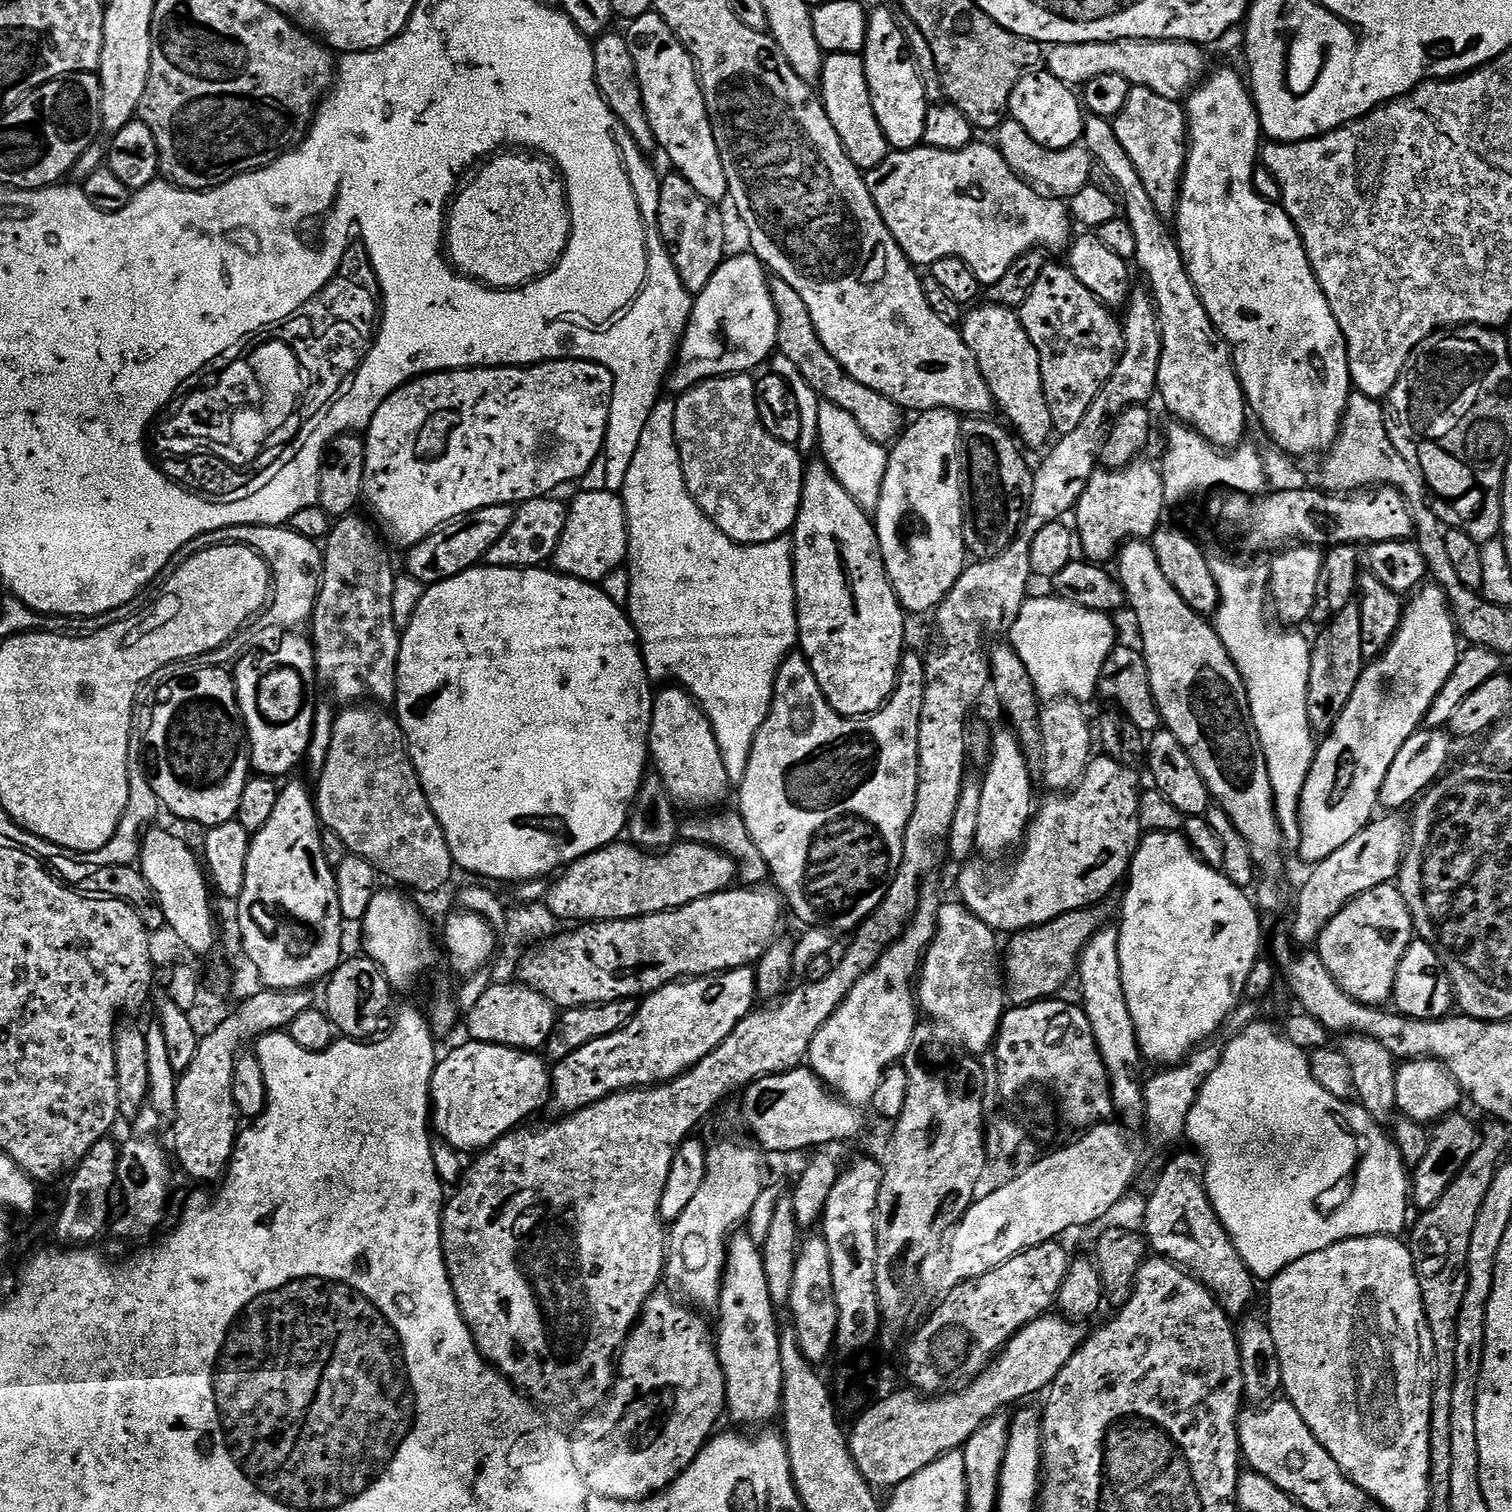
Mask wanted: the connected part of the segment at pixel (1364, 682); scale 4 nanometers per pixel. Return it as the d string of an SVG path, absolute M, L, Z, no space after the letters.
M1439 586L1428 587L1421 587L1409 599L1413 600L1407 601L1400 629L1394 634L1388 649L1365 667L1358 678L1358 686L1354 686L1354 694L1350 694L1350 702L1346 702L1346 710L1342 710L1342 718L1338 718L1334 730L1319 741L1316 757L1310 764L1310 774L1306 776L1306 786L1298 789L1301 812L1298 852L1304 855L1308 866L1315 866L1321 860L1330 858L1334 850L1346 846L1354 834L1372 823L1372 811L1377 811L1382 778L1386 778L1390 762L1394 762L1406 738L1421 731L1434 698L1438 698L1442 686L1446 686L1452 671L1456 669L1458 633L1456 623L1452 621L1452 610L1448 607L1448 595Z

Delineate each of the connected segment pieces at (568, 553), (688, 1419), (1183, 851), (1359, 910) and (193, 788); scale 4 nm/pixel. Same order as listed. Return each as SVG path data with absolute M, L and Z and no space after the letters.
M615 491L580 492L570 500L566 530L556 547L555 571L579 580L601 582L628 559L628 515Z
M664 1290L652 1293L652 1297L644 1304L644 1309L641 1310L635 1326L629 1332L627 1340L624 1341L624 1347L618 1353L618 1375L607 1400L600 1405L597 1411L579 1417L575 1421L576 1429L570 1432L574 1466L578 1466L578 1474L582 1474L588 1489L598 1493L599 1496L615 1500L647 1500L649 1496L663 1492L668 1485L675 1482L690 1467L696 1455L704 1449L706 1441L717 1431L716 1423L719 1422L720 1415L722 1417L725 1415L724 1371L716 1353L713 1329L711 1327L708 1329L708 1324L700 1317L703 1315L699 1311L693 1310L687 1303L684 1304L679 1304L674 1297L667 1296Z
M1149 831L1141 839L1132 859L1131 869L1126 877L1128 889L1124 892L1124 905L1118 908L1118 927L1120 930L1120 941L1118 942L1118 958L1122 962L1122 990L1126 990L1126 1006L1130 1006L1130 1018L1134 1018L1134 1030L1140 1043L1140 1055L1145 1061L1153 1060L1156 1066L1171 1066L1185 1060L1193 1048L1213 1039L1219 1028L1223 1029L1228 1023L1228 1017L1245 999L1244 987L1246 978L1254 966L1256 960L1261 959L1260 952L1260 928L1256 925L1257 905L1253 897L1245 889L1240 888L1223 871L1211 868L1203 864L1198 857L1192 853L1192 848L1182 838L1179 831Z
M1390 883L1374 886L1348 903L1322 930L1318 951L1326 970L1347 996L1360 1004L1384 1006L1392 999L1398 966L1413 939L1410 910L1399 887Z
M196 668L193 672L185 671L176 680L161 683L156 689L160 701L153 706L144 732L144 756L148 759L147 778L157 801L178 819L204 824L205 829L234 820L238 802L242 802L242 790L246 790L250 778L250 749L240 719L233 673L224 668Z

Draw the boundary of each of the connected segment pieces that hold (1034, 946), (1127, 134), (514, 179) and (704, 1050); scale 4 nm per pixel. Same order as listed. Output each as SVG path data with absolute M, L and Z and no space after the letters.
M1108 902L1092 905L1090 908L1080 908L1078 911L1068 911L1042 927L1027 928L1025 931L1013 933L1007 940L1008 946L1004 948L1002 956L1003 984L1005 987L1007 1003L1011 1007L1035 1004L1040 1000L1051 999L1073 974L1079 963L1079 955L1083 952L1090 938L1111 923L1114 916L1114 908Z
M1132 86L1128 90L1126 106L1112 120L1112 129L1116 131L1118 142L1122 142L1122 150L1126 150L1130 162L1134 162L1134 170L1138 170L1146 194L1150 194L1154 210L1160 217L1175 217L1190 143L1185 105L1178 100L1162 98L1162 94L1154 94L1149 88Z
M504 150L479 166L468 168L463 179L463 183L449 191L446 207L434 217L439 231L436 252L448 265L451 276L463 279L470 290L490 290L501 296L542 278L556 266L568 245L572 220L568 216L564 181L551 160L528 150Z
M751 967L729 968L726 972L718 972L715 976L698 976L677 980L659 988L657 992L645 995L639 1001L636 1017L622 1030L610 1034L606 1038L598 1038L576 1052L568 1053L568 1057L559 1061L550 1072L550 1096L556 1099L561 1113L576 1112L580 1108L590 1106L615 1092L627 1092L633 1088L646 1088L668 1081L687 1072L706 1054L714 1051L753 1011L757 1003L756 974Z

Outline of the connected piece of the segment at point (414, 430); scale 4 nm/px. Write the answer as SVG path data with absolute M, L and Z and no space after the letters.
M549 360L547 364L533 364L523 368L458 368L454 372L430 372L427 376L417 376L384 399L363 437L366 458L363 499L366 504L368 500L373 514L384 523L383 531L386 536L388 531L389 536L387 539L392 539L401 550L407 550L422 542L431 532L437 532L445 524L469 516L471 512L499 504L512 504L513 501L535 500L538 496L555 493L552 491L563 484L572 484L582 479L595 464L597 467L601 459L611 405L612 372L593 360Z

